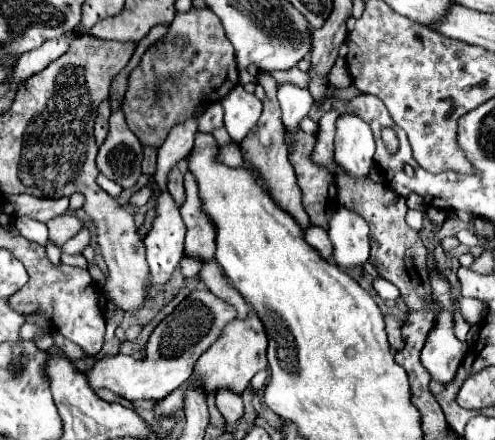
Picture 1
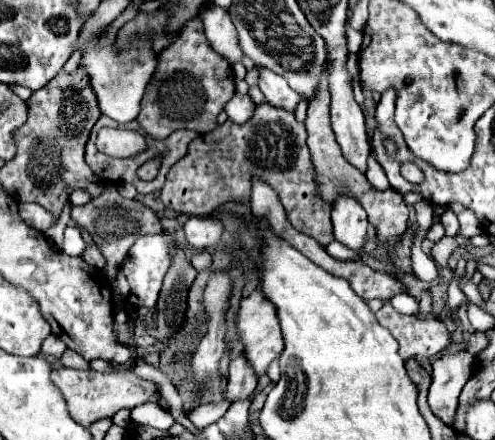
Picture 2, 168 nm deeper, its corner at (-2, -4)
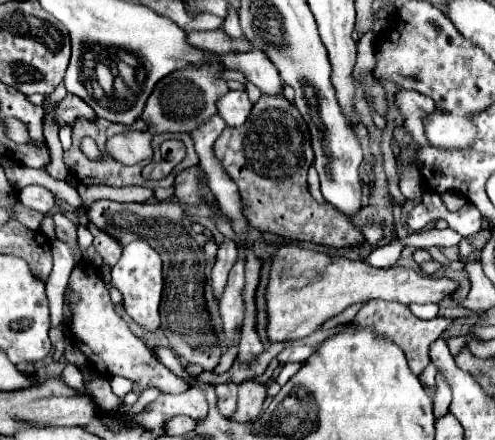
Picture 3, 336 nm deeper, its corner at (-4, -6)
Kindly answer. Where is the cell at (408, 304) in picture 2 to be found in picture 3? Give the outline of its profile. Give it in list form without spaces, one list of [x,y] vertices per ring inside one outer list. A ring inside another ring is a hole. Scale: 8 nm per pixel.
[[[413,303],[413,305],[409,305],[409,309],[421,319],[433,319],[433,317],[437,317],[437,311],[439,311],[439,307],[435,303],[425,303],[425,305]]]

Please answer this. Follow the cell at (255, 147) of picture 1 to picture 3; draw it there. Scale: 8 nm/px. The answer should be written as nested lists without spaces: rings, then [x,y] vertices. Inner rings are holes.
[[[281,245],[273,259],[267,287],[267,335],[271,343],[303,339],[327,319],[343,313],[349,305],[355,303],[367,303],[371,299],[399,301],[403,305],[439,303],[445,295],[451,295],[457,289],[459,283],[449,277],[429,277],[399,265],[389,269],[377,269],[361,261],[337,259],[297,245]]]

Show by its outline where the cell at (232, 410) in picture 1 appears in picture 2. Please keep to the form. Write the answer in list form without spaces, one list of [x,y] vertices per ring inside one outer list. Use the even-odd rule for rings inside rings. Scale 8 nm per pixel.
[[[237,357],[235,361],[231,361],[225,399],[229,403],[245,399],[255,391],[255,387],[257,387],[257,377],[253,369],[247,365],[247,361],[243,361],[243,357]]]

